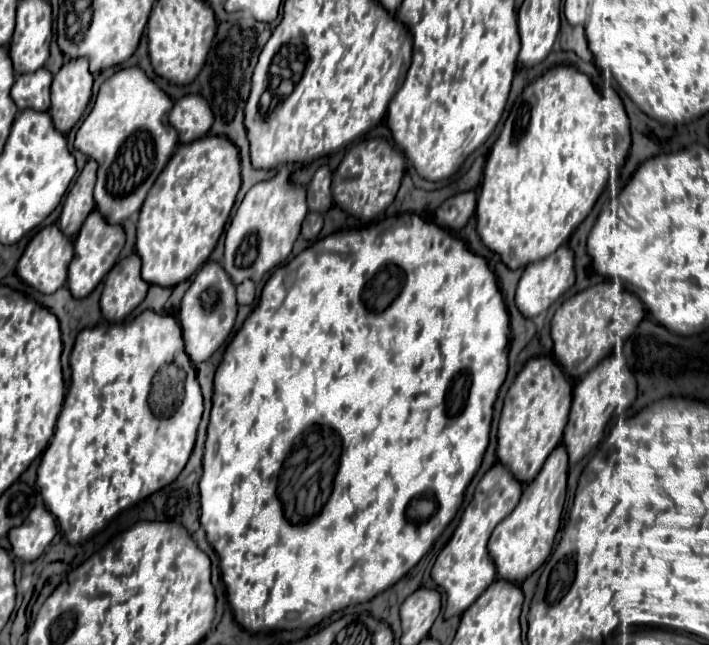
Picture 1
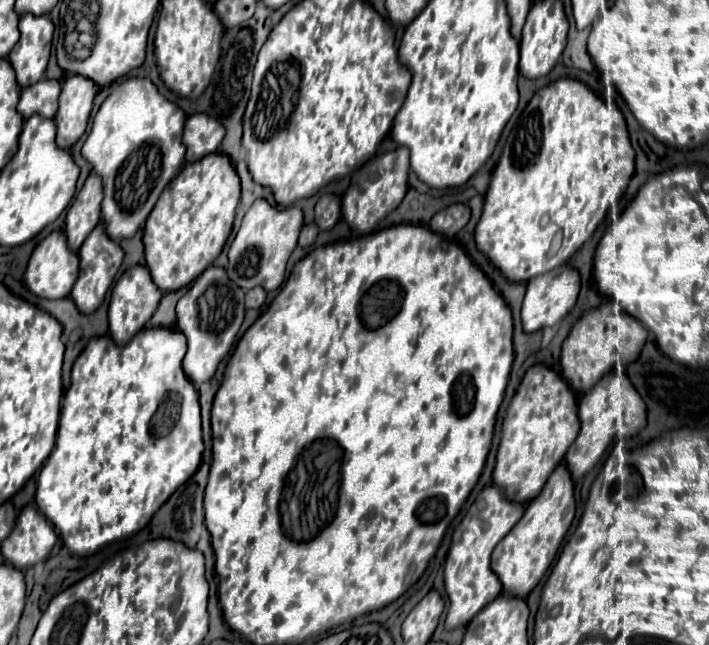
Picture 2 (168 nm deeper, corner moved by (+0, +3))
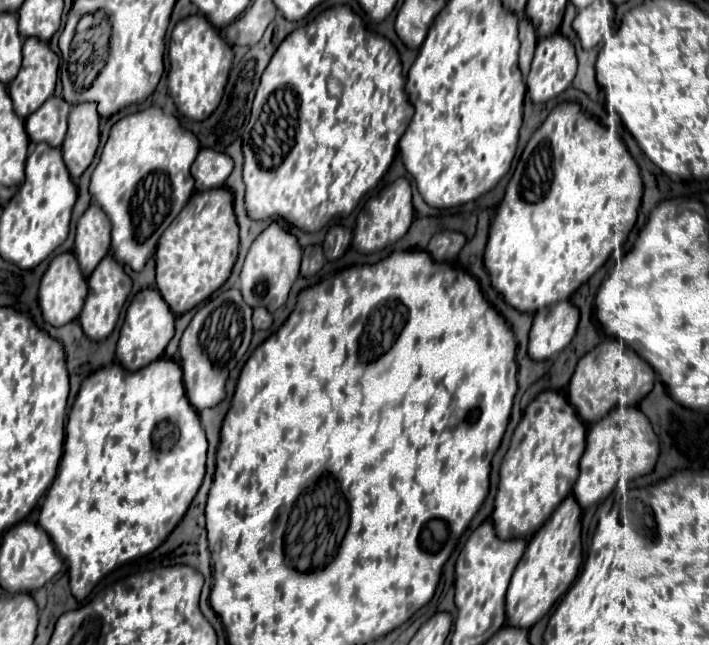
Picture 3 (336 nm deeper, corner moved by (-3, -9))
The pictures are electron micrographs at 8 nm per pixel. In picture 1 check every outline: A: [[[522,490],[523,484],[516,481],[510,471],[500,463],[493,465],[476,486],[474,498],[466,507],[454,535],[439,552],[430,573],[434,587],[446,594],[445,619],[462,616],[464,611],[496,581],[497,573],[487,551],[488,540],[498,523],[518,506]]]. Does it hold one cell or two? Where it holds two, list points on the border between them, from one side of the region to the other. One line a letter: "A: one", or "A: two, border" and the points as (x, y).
A: one

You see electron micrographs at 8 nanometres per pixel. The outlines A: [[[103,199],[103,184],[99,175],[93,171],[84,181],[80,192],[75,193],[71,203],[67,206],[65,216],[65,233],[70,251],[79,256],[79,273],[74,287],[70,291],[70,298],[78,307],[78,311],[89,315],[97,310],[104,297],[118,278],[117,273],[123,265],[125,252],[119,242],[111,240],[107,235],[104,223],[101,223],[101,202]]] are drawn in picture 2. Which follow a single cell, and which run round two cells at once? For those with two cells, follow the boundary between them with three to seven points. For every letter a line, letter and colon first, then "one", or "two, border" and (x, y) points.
A: two, border (100, 223), (86, 236), (78, 248), (78, 252)

